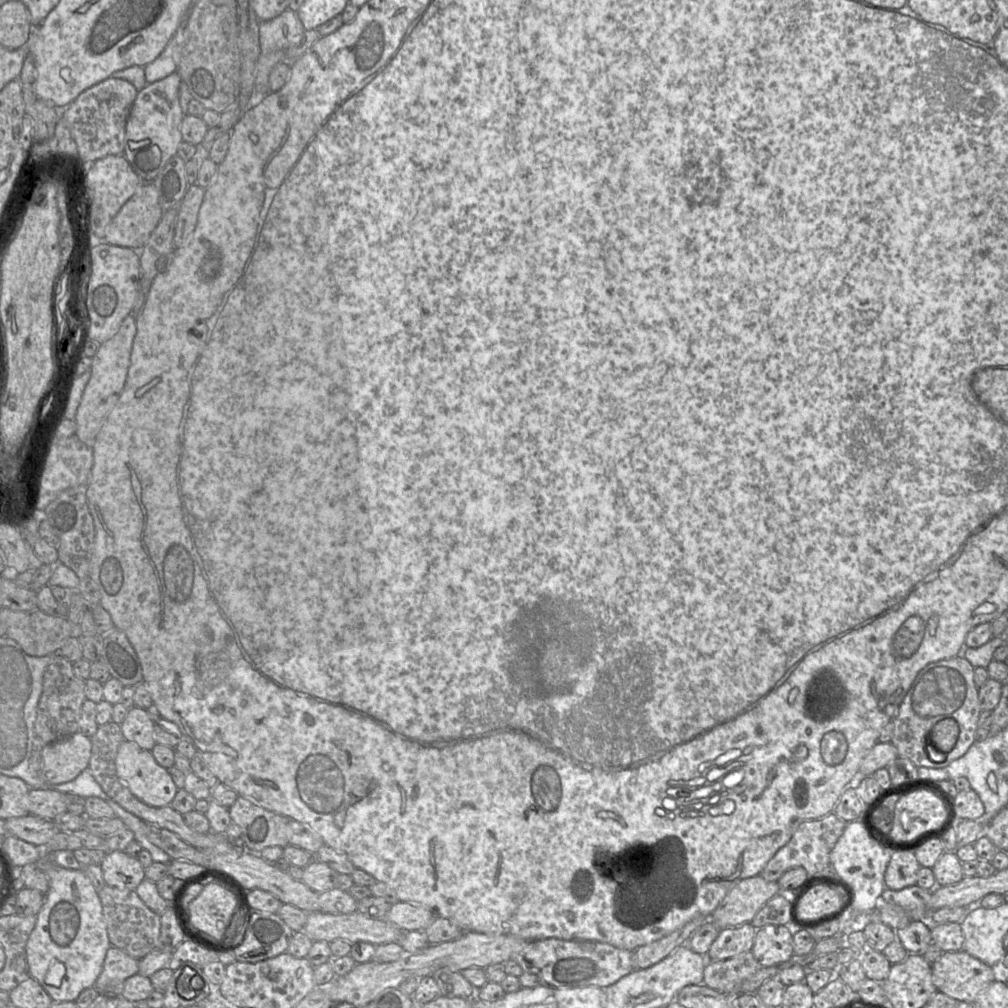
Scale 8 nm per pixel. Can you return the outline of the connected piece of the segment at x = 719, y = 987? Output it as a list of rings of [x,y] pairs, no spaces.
[[[751,951],[725,960],[707,961],[703,983],[718,992],[740,994],[741,983],[761,967]]]

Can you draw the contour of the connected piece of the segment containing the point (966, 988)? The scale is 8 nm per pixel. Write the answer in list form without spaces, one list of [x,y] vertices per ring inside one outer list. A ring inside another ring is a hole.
[[[964,950],[943,953],[931,968],[937,992],[960,1002],[973,1002],[981,991],[1002,975],[1001,968],[991,967]]]

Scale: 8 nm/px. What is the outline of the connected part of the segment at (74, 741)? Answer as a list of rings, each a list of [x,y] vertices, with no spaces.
[[[79,731],[46,744],[41,751],[44,782],[57,785],[74,780],[89,766],[91,748],[90,738]]]

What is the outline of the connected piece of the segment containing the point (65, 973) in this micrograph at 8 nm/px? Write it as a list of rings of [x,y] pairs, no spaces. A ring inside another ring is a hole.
[[[55,865],[48,869],[48,891],[44,904],[36,915],[35,928],[26,944],[29,975],[37,980],[53,1002],[74,1001],[80,993],[94,984],[102,972],[107,951],[111,947],[99,893],[83,869]]]

